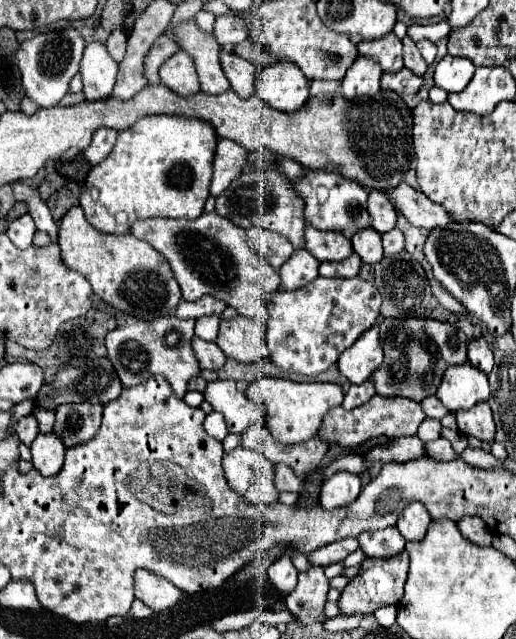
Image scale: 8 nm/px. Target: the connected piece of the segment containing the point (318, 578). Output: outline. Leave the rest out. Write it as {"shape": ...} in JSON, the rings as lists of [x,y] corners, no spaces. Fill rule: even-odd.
{"shape":[[[315,567],[307,573],[299,573],[297,587],[287,595],[287,609],[289,613],[301,623],[323,623],[325,617],[325,603],[329,593],[329,579],[323,573],[323,567]]]}

